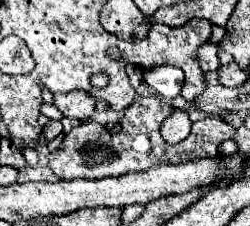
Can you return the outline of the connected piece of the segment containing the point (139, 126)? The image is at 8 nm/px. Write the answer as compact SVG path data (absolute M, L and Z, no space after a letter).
M137 98L129 108L125 108L123 126L117 134L107 132L97 122L81 122L69 134L65 134L61 146L49 154L49 166L59 180L99 180L107 176L123 176L129 172L143 172L151 166L159 164L175 164L175 162L189 162L191 158L215 158L219 156L217 146L219 142L233 136L233 128L215 116L205 120L197 120L191 124L189 136L179 144L167 144L161 138L161 124L171 114L171 106L159 98Z

